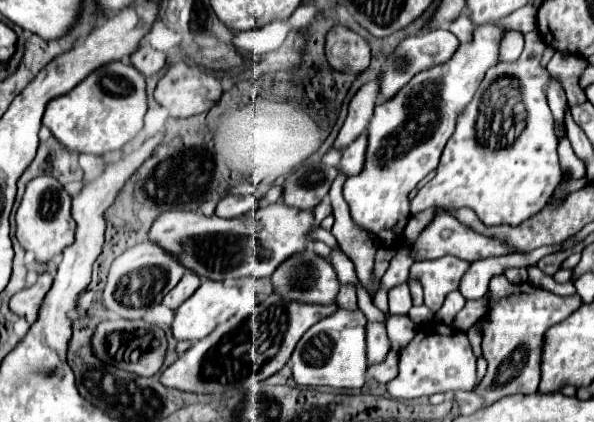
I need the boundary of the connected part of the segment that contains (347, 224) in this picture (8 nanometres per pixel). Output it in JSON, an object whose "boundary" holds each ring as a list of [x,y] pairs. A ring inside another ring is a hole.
{"boundary":[[[336,165],[338,175],[330,187],[330,201],[332,201],[332,209],[334,209],[334,227],[332,227],[332,235],[336,237],[336,241],[340,243],[342,251],[352,259],[354,267],[356,267],[356,277],[362,283],[362,287],[368,293],[378,293],[382,287],[380,279],[374,279],[374,255],[376,255],[376,241],[360,231],[352,219],[350,219],[350,211],[348,205],[342,197],[342,185],[346,181],[346,175],[340,171],[340,167]]]}

